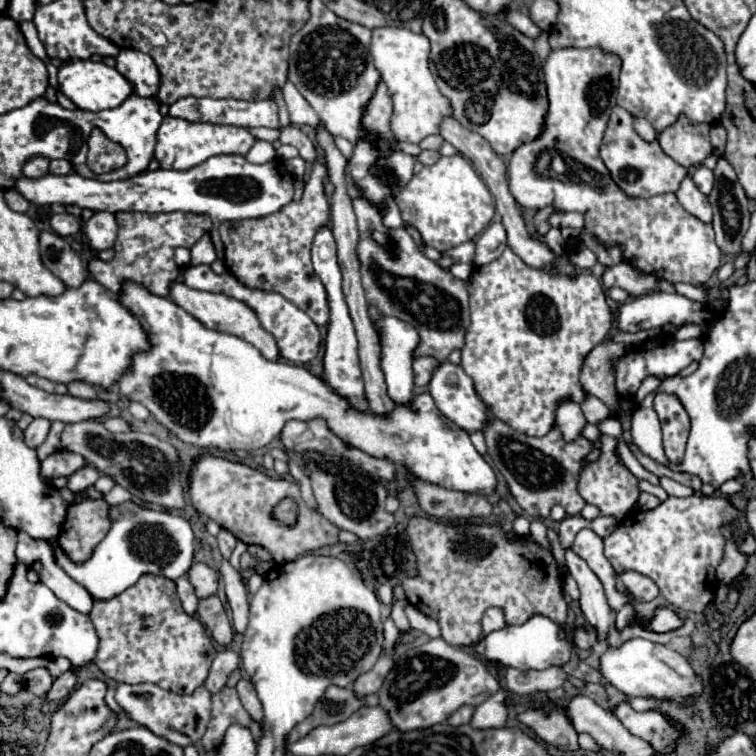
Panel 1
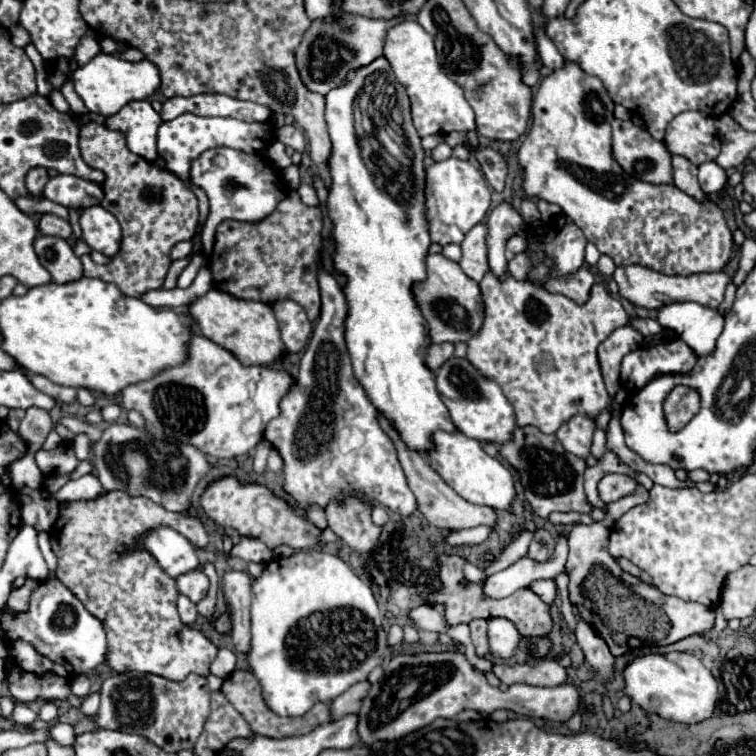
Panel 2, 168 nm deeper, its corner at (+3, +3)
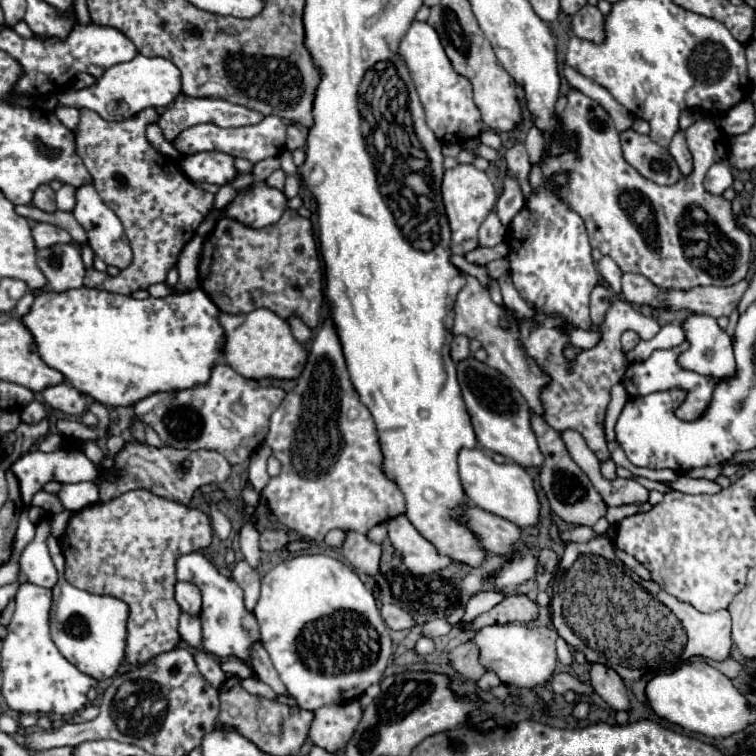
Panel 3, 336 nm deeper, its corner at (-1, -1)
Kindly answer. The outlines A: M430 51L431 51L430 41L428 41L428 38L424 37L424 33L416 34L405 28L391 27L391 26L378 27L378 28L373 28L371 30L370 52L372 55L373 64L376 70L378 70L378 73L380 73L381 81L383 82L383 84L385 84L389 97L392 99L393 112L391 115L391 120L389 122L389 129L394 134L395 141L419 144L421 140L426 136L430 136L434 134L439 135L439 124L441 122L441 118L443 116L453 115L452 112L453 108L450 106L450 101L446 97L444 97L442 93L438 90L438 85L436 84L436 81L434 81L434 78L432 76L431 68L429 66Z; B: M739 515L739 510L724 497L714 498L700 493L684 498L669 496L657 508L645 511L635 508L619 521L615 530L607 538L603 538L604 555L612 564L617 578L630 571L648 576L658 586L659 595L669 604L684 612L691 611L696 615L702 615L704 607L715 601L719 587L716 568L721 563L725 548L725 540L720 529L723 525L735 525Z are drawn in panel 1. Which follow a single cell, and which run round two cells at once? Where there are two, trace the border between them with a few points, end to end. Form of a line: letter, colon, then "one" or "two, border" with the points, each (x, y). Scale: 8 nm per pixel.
A: one
B: one

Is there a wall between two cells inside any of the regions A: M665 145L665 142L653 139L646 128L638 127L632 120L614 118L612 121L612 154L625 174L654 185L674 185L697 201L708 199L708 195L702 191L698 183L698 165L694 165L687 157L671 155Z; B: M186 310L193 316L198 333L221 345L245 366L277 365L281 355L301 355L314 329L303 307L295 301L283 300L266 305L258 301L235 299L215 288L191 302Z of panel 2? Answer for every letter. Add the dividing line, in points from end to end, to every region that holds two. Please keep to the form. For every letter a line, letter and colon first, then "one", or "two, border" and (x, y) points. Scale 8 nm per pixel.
A: two, border (672, 155), (671, 170), (672, 184)
B: two, border (270, 305), (272, 313), (278, 322), (280, 338), (287, 354)

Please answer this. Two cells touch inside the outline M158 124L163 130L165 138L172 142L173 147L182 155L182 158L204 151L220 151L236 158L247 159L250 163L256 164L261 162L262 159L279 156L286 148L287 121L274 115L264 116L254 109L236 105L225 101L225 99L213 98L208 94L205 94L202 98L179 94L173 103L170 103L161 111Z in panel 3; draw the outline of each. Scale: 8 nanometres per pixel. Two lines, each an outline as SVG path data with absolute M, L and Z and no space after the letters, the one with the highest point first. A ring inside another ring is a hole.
M179 94L173 103L164 108L160 113L158 124L160 125L165 138L169 142L173 142L176 137L192 125L198 125L198 123L215 123L219 127L231 128L231 127L243 127L249 125L255 125L264 118L264 115L255 111L243 107L243 105L236 105L225 99L213 98L208 94L205 94L202 98L188 97L188 95Z
M274 115L264 116L261 122L243 127L223 128L215 125L215 123L198 123L198 125L184 129L173 140L172 144L175 150L182 155L182 158L204 151L220 151L256 164L261 162L262 159L279 156L286 148L286 126L287 121Z

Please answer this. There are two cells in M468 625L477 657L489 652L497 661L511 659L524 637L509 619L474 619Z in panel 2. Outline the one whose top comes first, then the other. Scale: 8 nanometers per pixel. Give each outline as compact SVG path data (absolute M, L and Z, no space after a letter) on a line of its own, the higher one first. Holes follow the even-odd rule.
M504 618L488 619L486 635L489 653L497 661L511 659L524 637L512 621Z
M474 619L469 624L470 637L472 639L472 646L477 657L486 657L489 652L489 645L486 635L487 620L485 619Z

